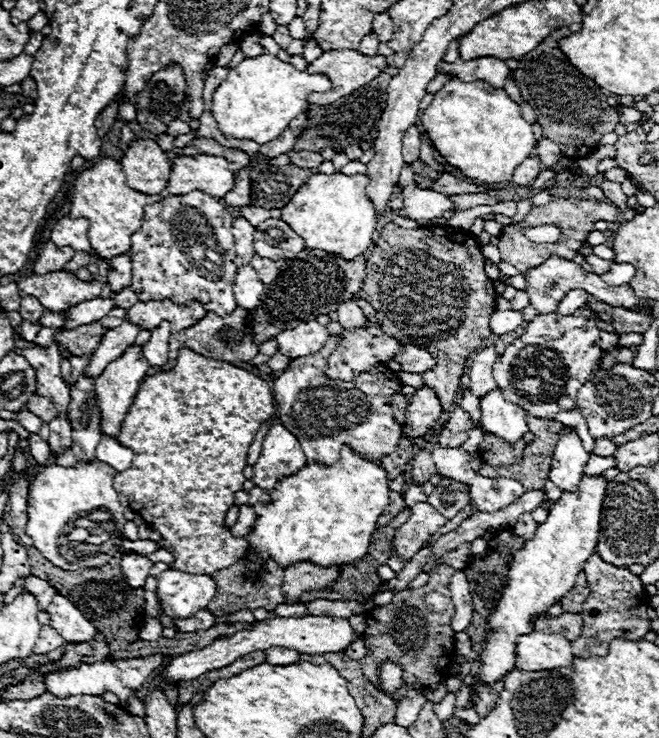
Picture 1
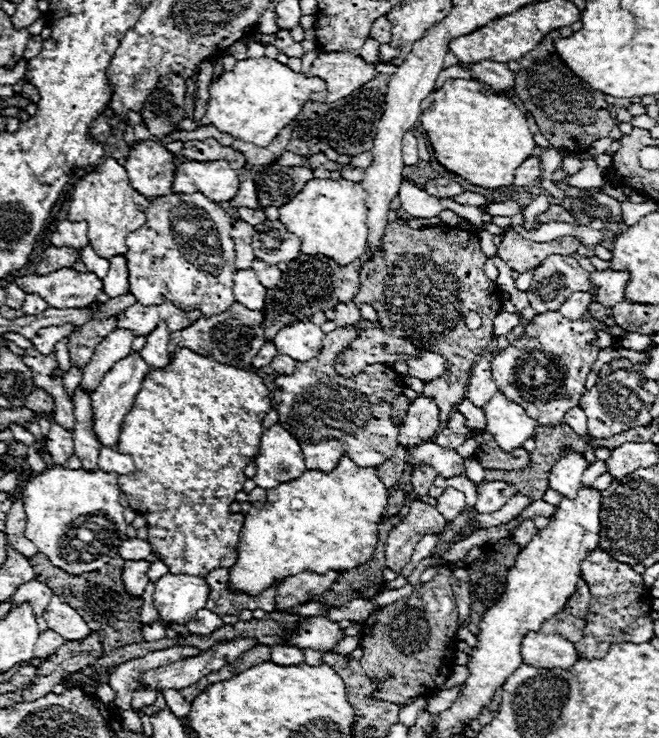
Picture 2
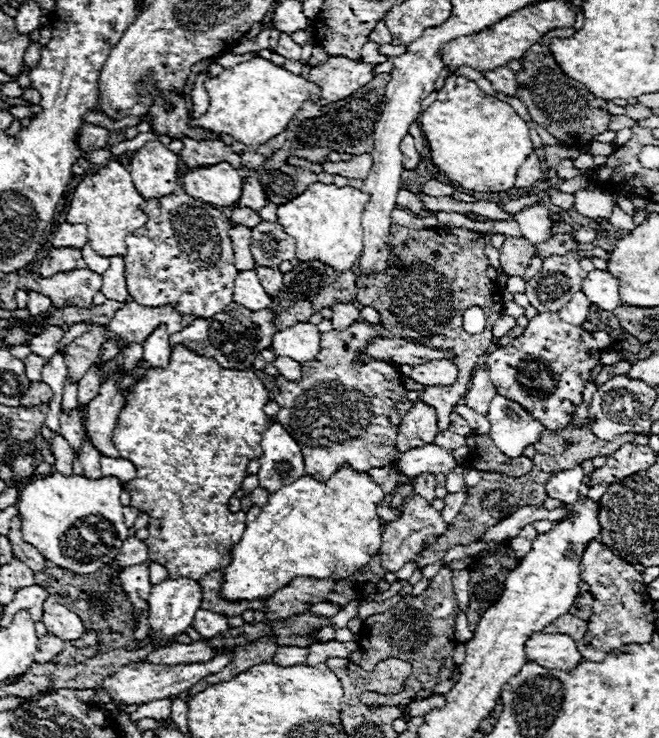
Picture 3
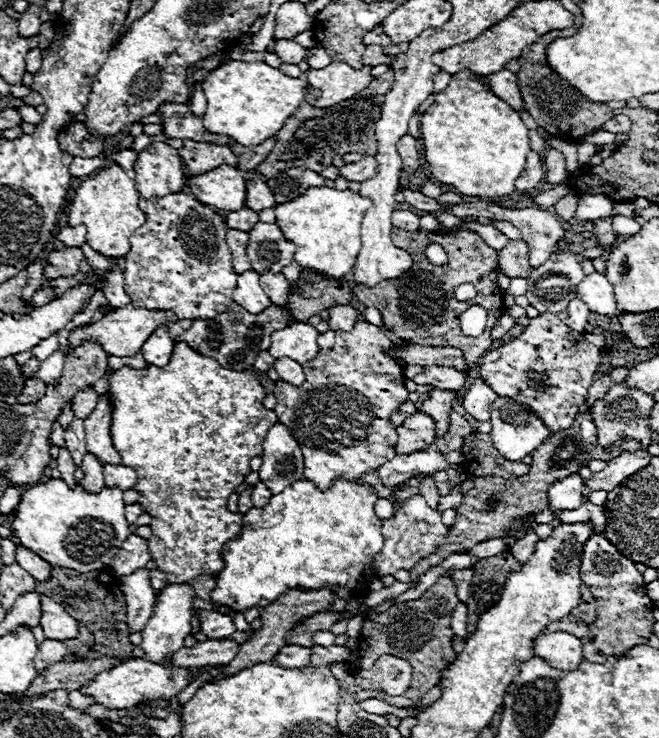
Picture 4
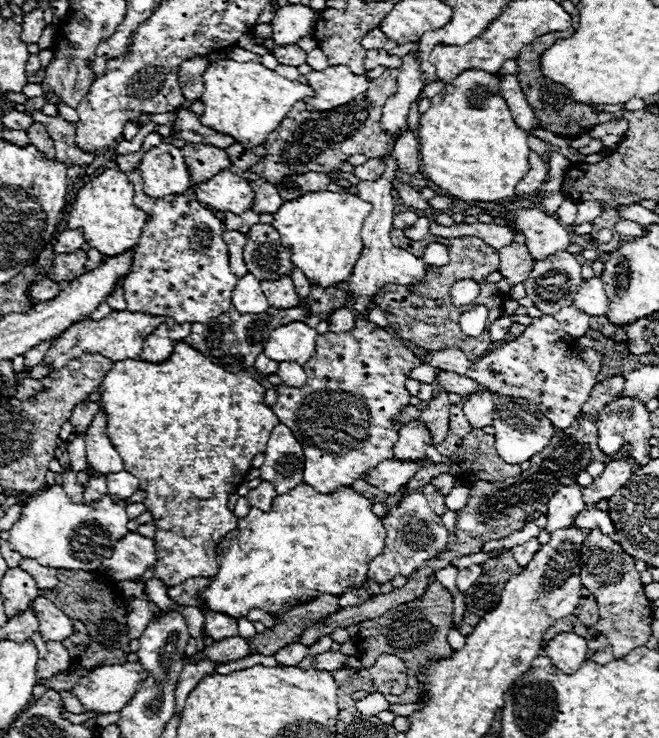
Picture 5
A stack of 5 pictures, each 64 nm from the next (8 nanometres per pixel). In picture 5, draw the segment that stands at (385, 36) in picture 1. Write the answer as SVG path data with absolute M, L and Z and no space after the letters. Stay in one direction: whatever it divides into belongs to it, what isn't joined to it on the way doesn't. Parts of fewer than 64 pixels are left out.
M374 28L374 30L370 30L370 32L362 38L362 46L364 46L366 50L370 50L370 48L384 48L384 50L390 50L390 48L394 48L394 46L398 46L398 44L396 44L394 40L386 38L380 28Z

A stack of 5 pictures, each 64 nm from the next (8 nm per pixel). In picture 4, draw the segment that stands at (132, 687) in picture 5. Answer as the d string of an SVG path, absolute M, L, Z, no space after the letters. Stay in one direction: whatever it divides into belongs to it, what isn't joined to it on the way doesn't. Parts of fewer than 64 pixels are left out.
M136 658L136 660L128 660L126 664L118 664L112 670L98 674L90 684L86 684L82 688L82 692L94 696L96 704L104 704L108 708L116 708L116 710L132 708L132 706L138 706L148 700L176 696L180 690L184 690L190 684L194 672L198 672L198 668L182 668L182 666L164 668L164 666L152 664L144 658Z

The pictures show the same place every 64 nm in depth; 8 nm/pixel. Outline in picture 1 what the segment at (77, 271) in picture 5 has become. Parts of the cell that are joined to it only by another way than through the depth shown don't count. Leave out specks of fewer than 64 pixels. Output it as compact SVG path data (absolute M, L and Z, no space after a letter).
M50 240L42 246L40 250L40 256L34 264L34 274L48 274L48 272L56 272L56 270L62 270L64 264L74 256L74 250L64 246L64 248L58 248L54 246Z

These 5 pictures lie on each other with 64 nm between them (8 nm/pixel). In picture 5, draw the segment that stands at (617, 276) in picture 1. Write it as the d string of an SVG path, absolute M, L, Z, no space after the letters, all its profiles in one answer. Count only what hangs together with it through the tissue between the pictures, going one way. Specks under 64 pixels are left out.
M600 276L588 278L580 284L580 288L574 296L574 304L578 304L578 308L582 308L590 316L604 316L606 314L608 296L604 292L604 282L600 280Z

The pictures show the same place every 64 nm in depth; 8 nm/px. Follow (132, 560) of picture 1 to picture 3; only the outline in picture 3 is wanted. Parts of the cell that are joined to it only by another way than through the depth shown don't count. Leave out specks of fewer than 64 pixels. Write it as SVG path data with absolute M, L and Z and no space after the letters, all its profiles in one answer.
M136 564L128 566L120 572L122 588L130 596L130 602L134 604L136 616L140 616L148 608L148 596L152 590L150 578L148 578L148 564Z

